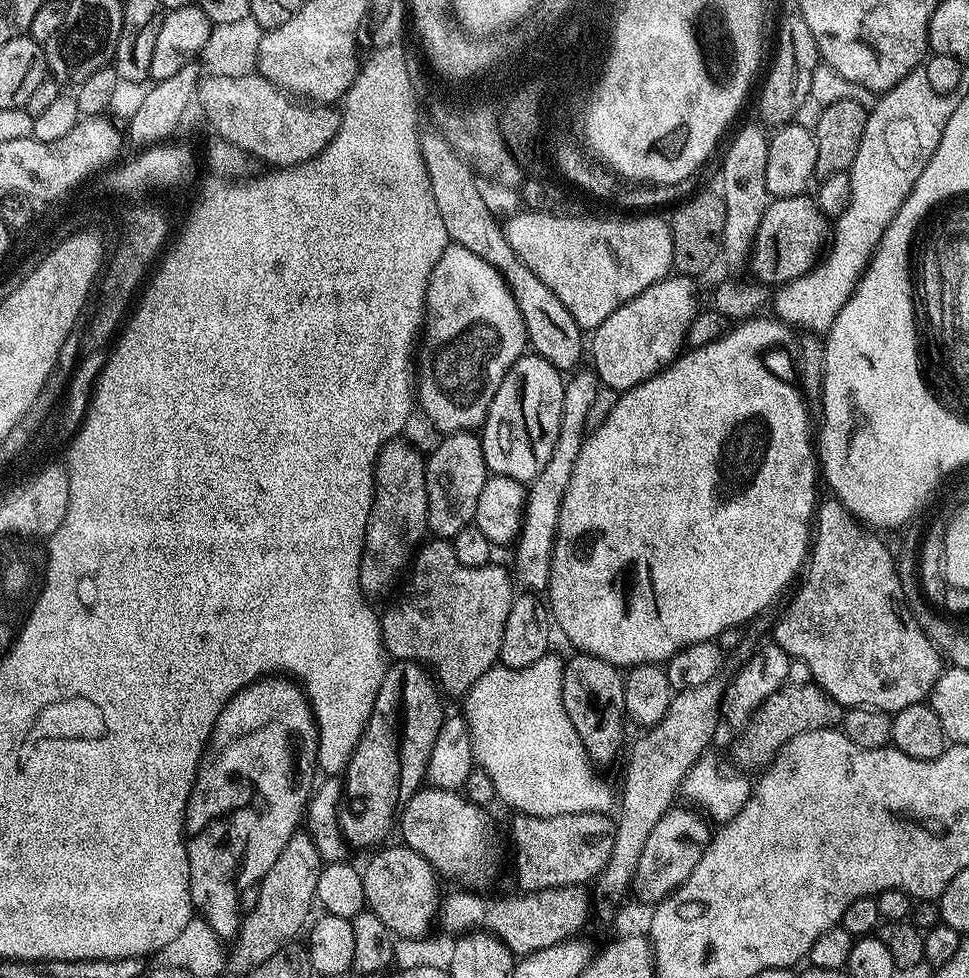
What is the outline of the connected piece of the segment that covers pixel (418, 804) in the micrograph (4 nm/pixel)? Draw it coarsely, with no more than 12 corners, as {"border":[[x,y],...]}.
{"border":[[421,787],[398,836],[445,881],[484,890],[500,872],[487,807]]}

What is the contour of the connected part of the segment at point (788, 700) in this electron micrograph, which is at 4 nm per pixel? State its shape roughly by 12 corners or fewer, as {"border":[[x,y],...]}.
{"border":[[789,683],[756,707],[732,744],[763,770],[782,746],[836,728],[841,704],[819,684]]}

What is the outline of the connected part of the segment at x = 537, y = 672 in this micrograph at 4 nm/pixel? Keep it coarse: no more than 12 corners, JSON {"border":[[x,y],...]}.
{"border":[[563,659],[462,700],[475,763],[525,816],[607,809]]}

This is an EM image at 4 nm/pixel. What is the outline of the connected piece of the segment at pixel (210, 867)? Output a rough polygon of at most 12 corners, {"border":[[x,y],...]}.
{"border":[[295,679],[218,714],[184,811],[193,909],[240,895],[301,827],[320,731]]}

